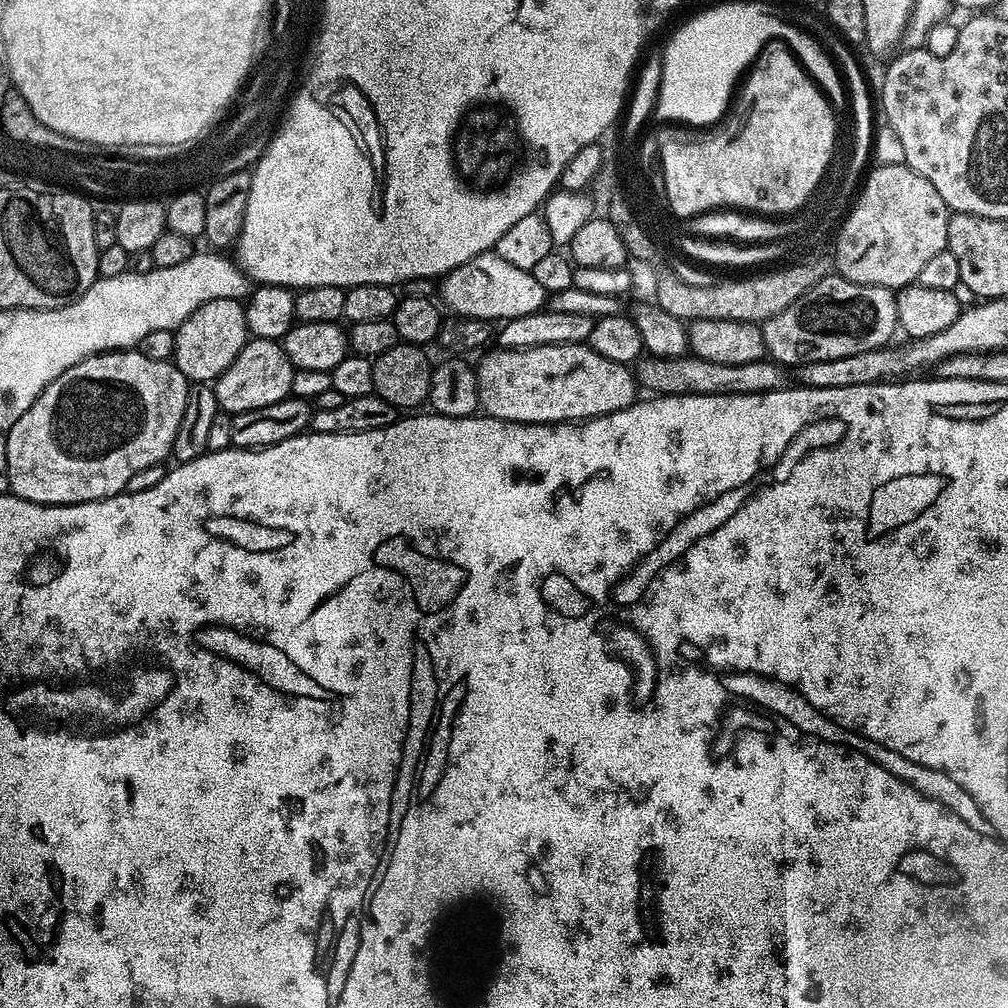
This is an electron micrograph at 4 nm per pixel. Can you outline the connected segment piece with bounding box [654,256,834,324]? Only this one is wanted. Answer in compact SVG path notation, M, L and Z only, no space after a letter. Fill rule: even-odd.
M820 256L817 260L808 260L805 264L792 264L789 268L776 268L773 272L764 272L761 276L746 276L750 274L744 274L741 280L720 280L717 284L691 284L688 280L683 280L680 276L664 276L660 281L656 284L656 297L654 297L654 303L656 307L661 308L662 310L666 310L666 314L674 314L674 318L678 318L679 320L683 320L685 322L691 322L694 320L733 320L734 322L746 322L747 324L760 324L765 320L769 320L771 316L774 314L778 314L782 310L786 310L786 306L790 306L790 302L794 302L800 297L802 294L806 294L812 287L815 286L819 280L822 278L826 278L833 271L834 264L831 259L828 260L824 256Z

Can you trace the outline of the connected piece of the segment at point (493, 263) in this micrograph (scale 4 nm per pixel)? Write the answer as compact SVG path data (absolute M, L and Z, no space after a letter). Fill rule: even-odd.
M482 250L474 258L467 260L462 266L458 266L453 272L443 277L444 300L443 303L456 311L457 317L470 319L484 319L493 322L509 321L522 315L532 315L541 311L546 304L546 293L542 286L538 286L538 278L534 278L531 272L522 270L518 266L506 262L506 258L499 256L494 250Z

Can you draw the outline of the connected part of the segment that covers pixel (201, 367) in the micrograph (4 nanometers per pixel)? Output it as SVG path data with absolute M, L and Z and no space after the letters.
M218 298L198 306L190 318L186 318L175 329L176 351L174 363L182 375L189 381L208 380L215 381L238 358L238 354L244 349L250 339L250 333L246 326L246 314L244 304L240 300L230 298Z

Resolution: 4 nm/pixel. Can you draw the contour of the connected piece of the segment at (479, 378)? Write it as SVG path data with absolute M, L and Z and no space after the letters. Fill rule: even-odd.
M587 343L536 345L533 348L518 348L515 350L495 350L485 358L476 368L476 381L478 382L478 394L480 395L480 408L485 413L499 420L513 420L519 424L558 424L561 422L583 422L592 419L593 416L605 416L612 412L612 404L621 404L623 408L637 403L638 380L633 369L627 364L619 364L610 358L602 358Z

